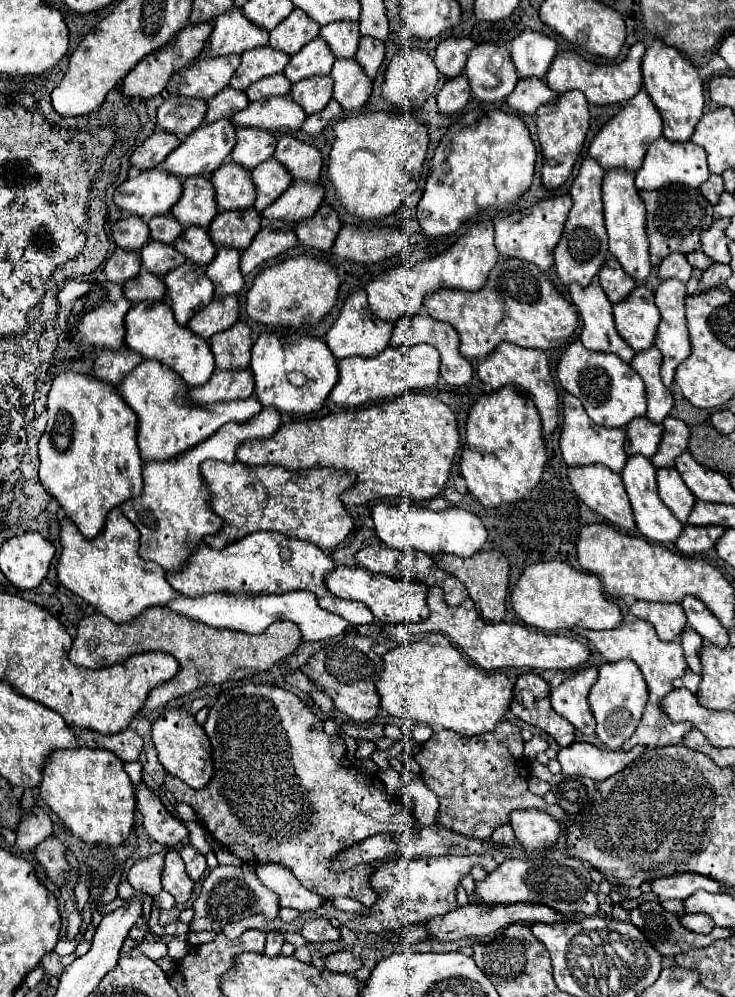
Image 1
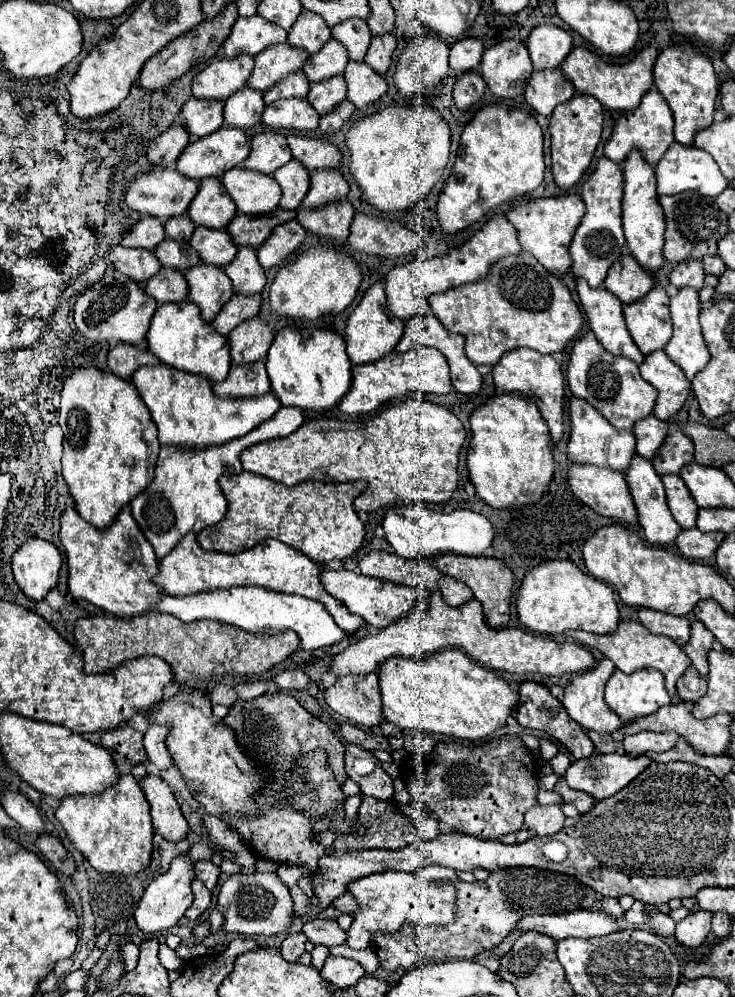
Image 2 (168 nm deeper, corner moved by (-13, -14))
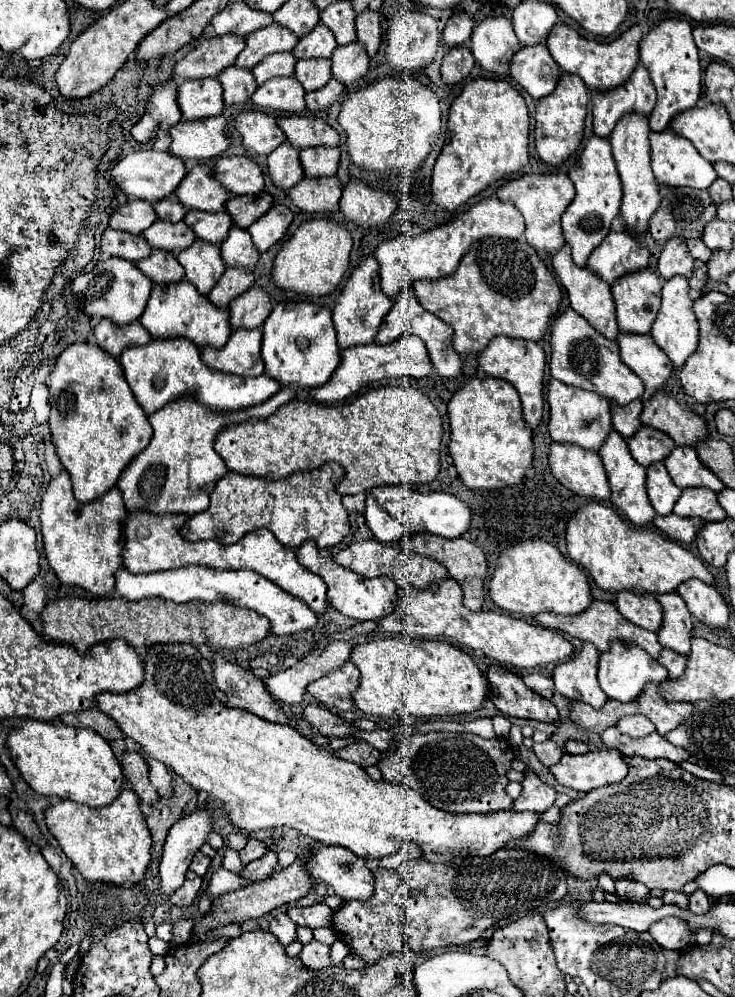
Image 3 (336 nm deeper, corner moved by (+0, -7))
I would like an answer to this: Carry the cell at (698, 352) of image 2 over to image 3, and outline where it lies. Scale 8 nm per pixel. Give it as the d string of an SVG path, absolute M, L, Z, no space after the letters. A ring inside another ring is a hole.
M672 277L662 285L662 307L652 325L652 339L670 357L674 369L680 369L698 345L698 321L692 311L692 299L688 297L688 279Z

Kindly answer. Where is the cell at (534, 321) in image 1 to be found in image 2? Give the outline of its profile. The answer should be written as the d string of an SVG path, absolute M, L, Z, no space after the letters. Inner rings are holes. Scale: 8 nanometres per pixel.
M527 252L497 260L487 280L477 280L477 284L463 284L439 296L431 296L429 304L431 312L449 332L465 336L465 352L473 364L493 366L505 352L521 346L541 354L561 352L583 326L583 314L567 286L547 272L535 256L527 256Z

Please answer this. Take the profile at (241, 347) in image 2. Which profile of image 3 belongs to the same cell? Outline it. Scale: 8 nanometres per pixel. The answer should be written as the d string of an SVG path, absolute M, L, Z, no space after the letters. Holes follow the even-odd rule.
M252 287L242 297L230 301L230 329L258 329L270 315L272 305L268 295L260 287Z

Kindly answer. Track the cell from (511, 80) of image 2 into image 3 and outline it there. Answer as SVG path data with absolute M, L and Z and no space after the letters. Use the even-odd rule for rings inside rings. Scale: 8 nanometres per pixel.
M488 17L480 21L470 37L470 51L476 63L498 77L508 75L510 61L518 49L518 37L506 17Z

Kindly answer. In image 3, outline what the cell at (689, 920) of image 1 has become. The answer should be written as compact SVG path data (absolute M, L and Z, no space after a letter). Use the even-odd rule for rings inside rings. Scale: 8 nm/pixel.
M698 889L698 891L694 891L694 893L690 895L690 911L692 911L692 913L704 915L704 913L708 913L710 909L712 909L712 905L710 905L710 899L706 897L706 893L702 893L702 891Z

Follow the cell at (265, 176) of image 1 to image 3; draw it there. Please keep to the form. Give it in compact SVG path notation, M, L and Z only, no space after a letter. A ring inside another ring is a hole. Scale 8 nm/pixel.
M284 141L274 153L270 153L266 161L272 183L282 191L290 191L304 177L298 159L298 149L294 149L288 141Z

